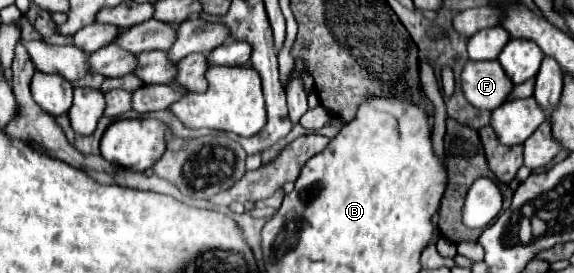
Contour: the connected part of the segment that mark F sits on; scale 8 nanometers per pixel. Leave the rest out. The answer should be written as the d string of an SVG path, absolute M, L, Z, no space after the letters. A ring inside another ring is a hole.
M468 60L462 70L462 92L464 98L480 110L498 108L510 94L512 82L500 68L498 60L472 62Z

